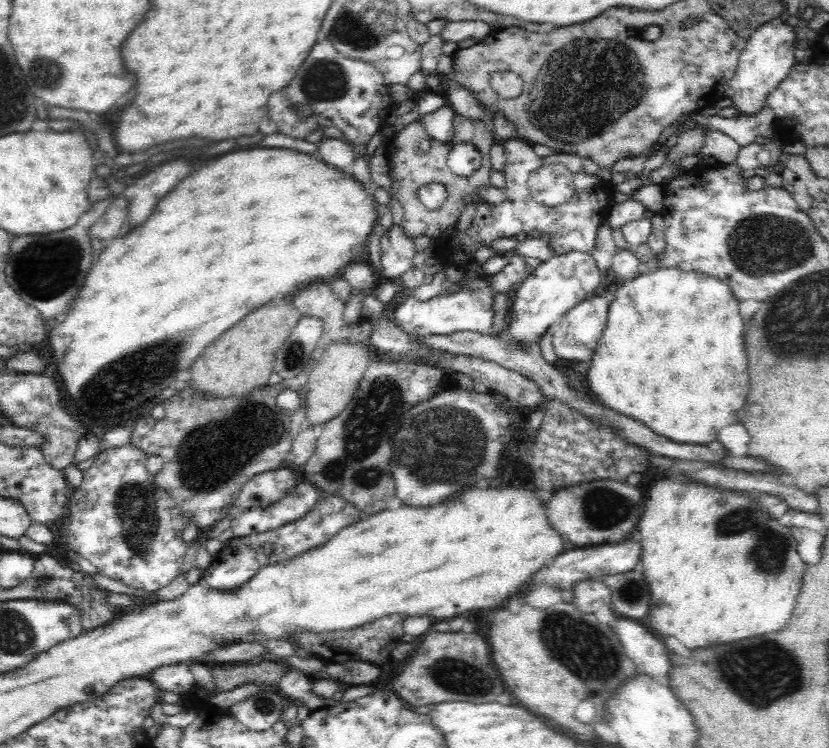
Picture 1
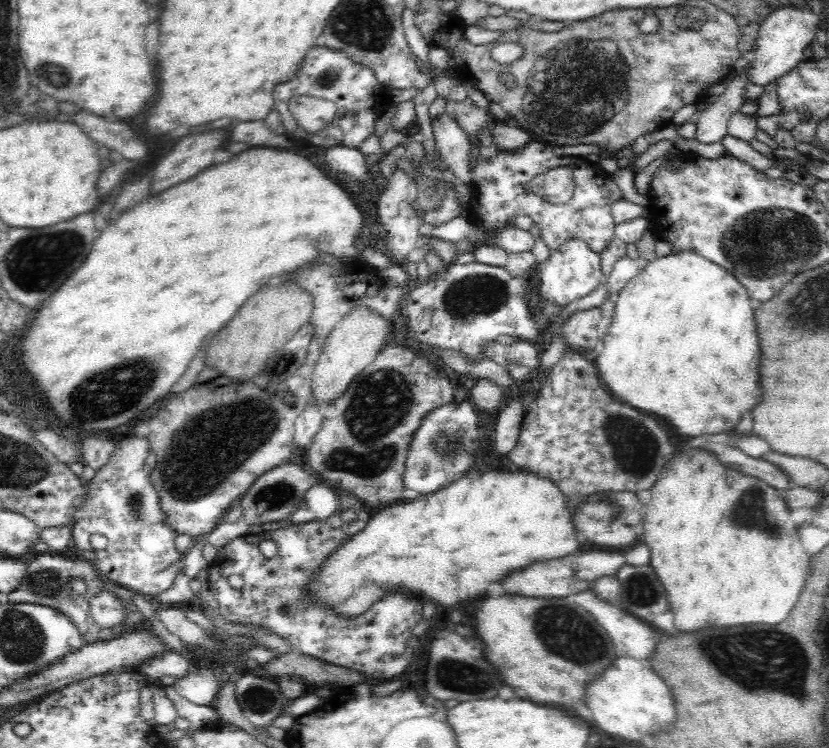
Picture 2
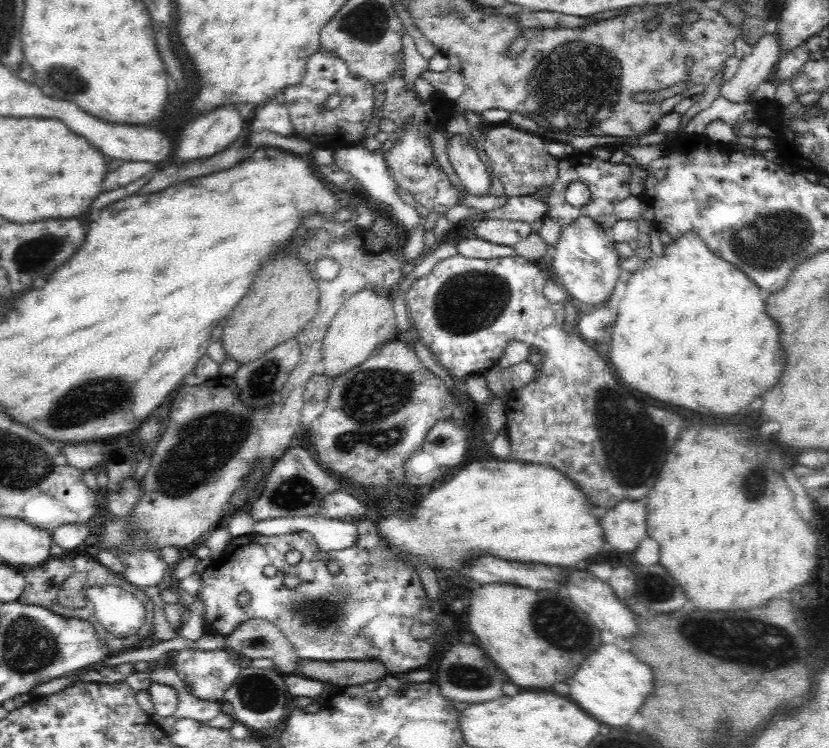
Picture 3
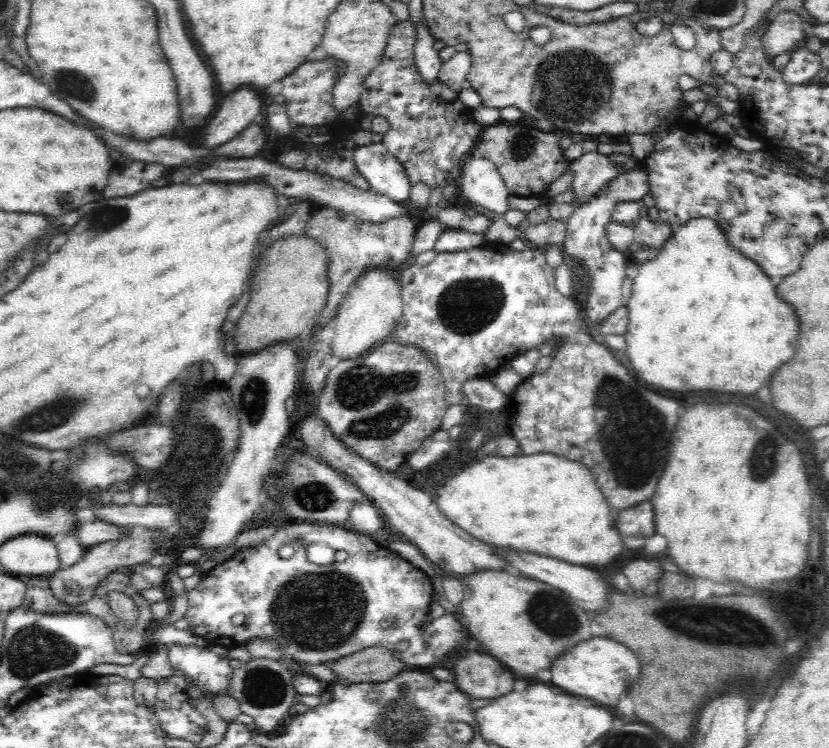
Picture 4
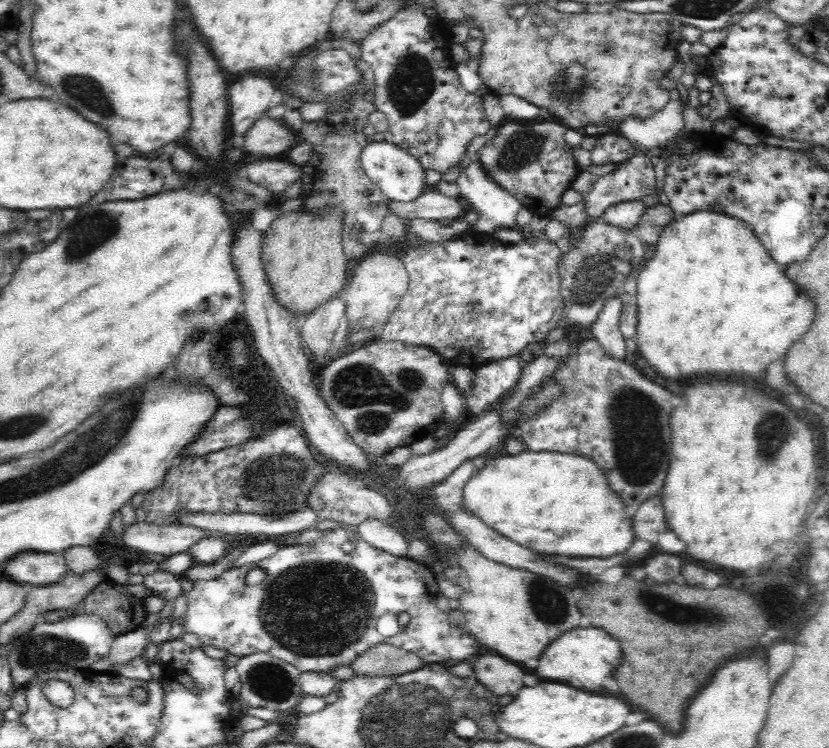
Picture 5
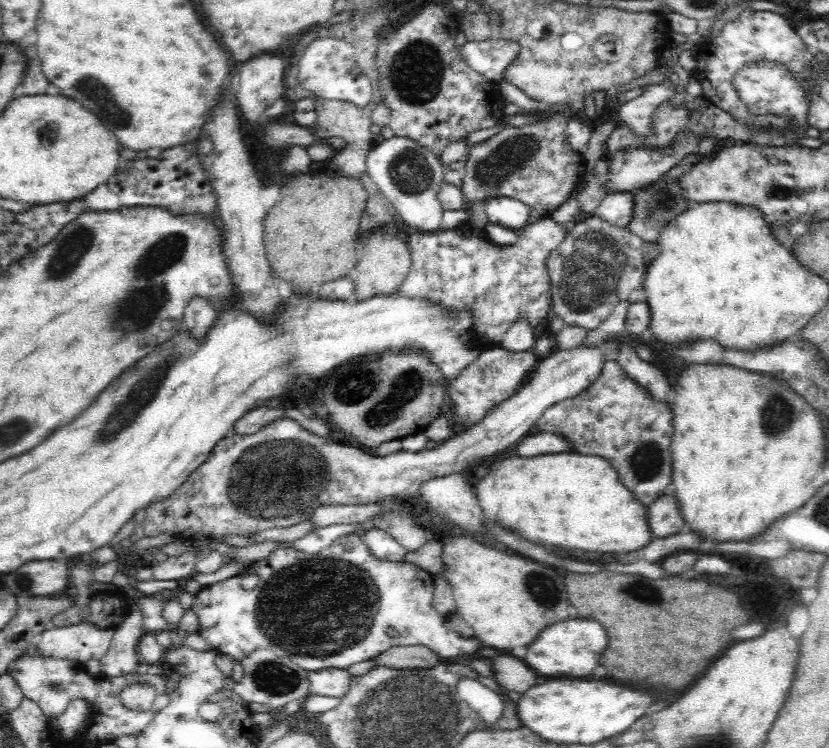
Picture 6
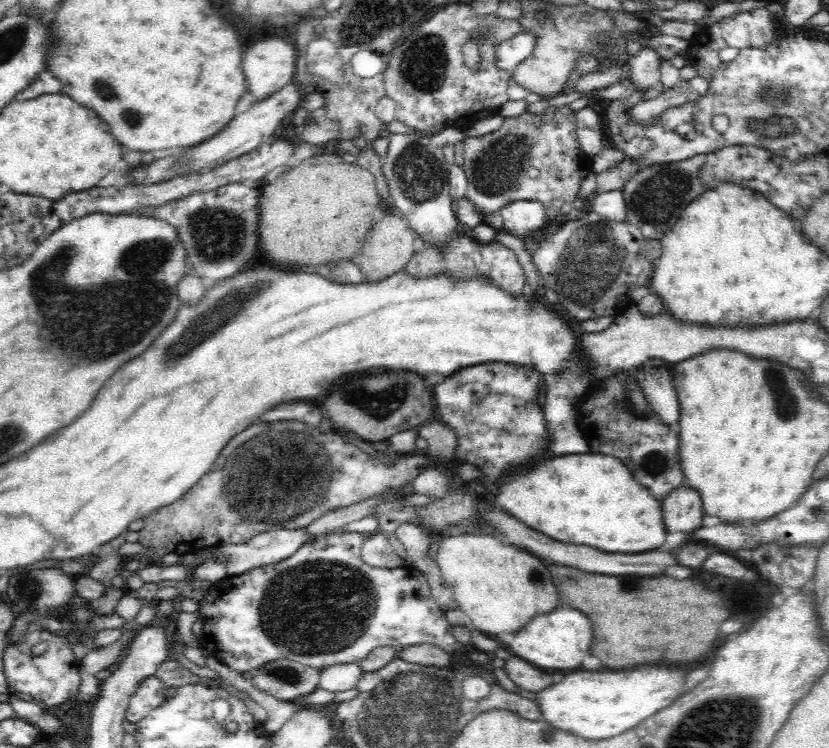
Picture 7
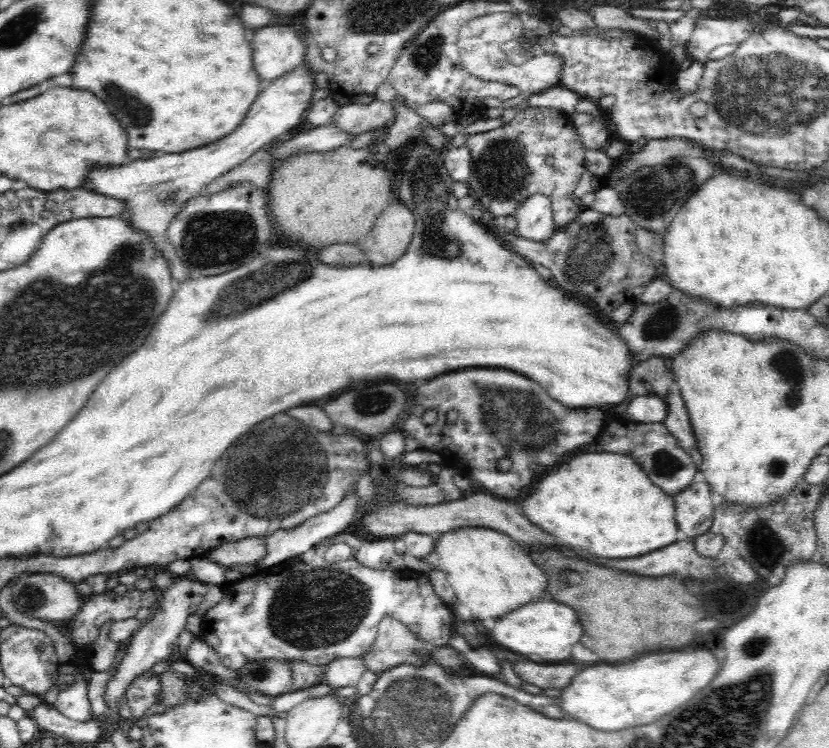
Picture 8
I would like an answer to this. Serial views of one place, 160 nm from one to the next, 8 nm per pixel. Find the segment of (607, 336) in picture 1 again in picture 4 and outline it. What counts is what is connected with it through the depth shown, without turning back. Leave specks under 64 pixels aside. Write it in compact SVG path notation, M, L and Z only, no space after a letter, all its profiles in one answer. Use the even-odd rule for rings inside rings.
M706 217L689 220L684 226L673 229L671 237L661 248L657 256L651 260L637 264L637 276L633 278L630 296L625 300L626 312L628 313L628 326L624 336L626 359L629 360L629 368L632 372L644 380L646 384L652 384L660 390L668 392L718 392L720 394L742 394L742 396L755 395L763 386L768 385L784 363L787 363L793 356L798 346L798 321L796 313L788 303L776 297L775 285L764 275L764 271L738 253L734 247L726 243L726 236L714 219Z

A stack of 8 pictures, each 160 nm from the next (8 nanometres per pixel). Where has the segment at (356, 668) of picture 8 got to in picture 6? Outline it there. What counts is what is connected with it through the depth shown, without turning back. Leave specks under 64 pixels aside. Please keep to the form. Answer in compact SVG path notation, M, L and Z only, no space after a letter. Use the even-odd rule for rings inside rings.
M327 668L308 672L308 694L341 698L350 686L350 673L346 669Z

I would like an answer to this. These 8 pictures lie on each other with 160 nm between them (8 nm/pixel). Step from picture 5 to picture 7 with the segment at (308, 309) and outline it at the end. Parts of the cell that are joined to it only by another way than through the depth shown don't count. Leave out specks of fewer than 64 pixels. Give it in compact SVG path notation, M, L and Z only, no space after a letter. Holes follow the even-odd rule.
M323 154L302 160L293 170L282 173L274 184L260 189L259 248L264 250L273 265L284 269L312 271L329 262L356 261L371 230L374 212L380 204L374 183L370 171L354 163L344 163L337 154Z

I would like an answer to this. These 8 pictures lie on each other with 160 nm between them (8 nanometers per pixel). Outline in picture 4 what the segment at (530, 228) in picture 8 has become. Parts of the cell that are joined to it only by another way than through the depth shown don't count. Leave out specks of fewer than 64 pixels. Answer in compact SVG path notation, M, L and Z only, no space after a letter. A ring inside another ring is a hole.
M469 153L462 160L460 169L458 185L468 201L496 214L504 214L508 210L506 196L509 192L492 161Z

